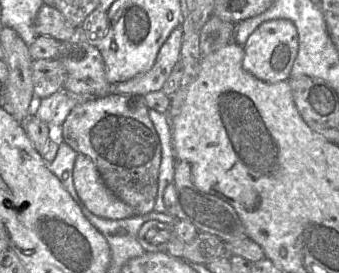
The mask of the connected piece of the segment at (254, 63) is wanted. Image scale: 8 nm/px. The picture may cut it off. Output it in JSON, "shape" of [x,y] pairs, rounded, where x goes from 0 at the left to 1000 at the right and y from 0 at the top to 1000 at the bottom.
{"shape":[[[802,70],[776,81],[732,136],[720,172],[714,245],[764,293],[814,304],[850,297],[879,194],[879,117],[855,73]]]}

